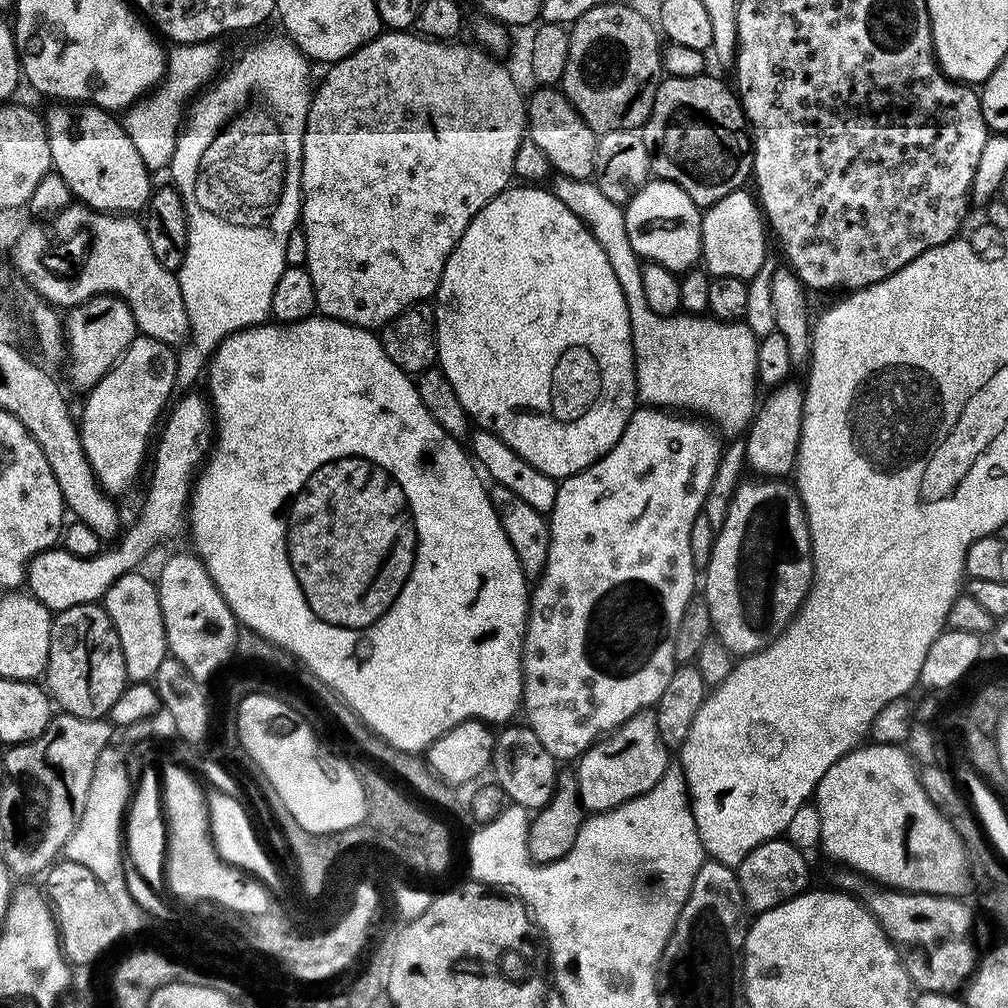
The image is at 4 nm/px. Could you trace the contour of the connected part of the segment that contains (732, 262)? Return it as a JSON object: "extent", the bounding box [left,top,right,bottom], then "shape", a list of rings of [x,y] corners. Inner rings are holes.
{"extent":[700,191,769,281],"shape":[[[751,191],[731,192],[726,194],[726,198],[703,209],[700,217],[700,254],[702,264],[708,267],[709,277],[725,276],[750,281],[769,255],[767,239],[764,213]]]}

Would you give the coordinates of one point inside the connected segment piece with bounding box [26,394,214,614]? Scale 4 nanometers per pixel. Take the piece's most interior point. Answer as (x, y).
(58, 579)

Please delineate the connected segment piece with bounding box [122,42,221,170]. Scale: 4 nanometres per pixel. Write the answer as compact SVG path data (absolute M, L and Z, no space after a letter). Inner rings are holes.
M215 43L182 44L173 47L166 56L164 78L151 94L139 99L127 109L122 123L130 134L130 142L142 154L142 162L149 170L167 169L172 163L176 149L176 137L186 120L186 109L190 101L217 75L220 64L220 52Z

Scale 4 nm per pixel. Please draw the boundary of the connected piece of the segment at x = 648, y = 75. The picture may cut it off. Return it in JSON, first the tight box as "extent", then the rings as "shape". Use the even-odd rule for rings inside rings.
{"extent":[562,2,666,134],"shape":[[[603,2],[577,18],[571,25],[568,38],[569,57],[566,58],[562,91],[578,110],[578,114],[582,114],[590,130],[603,134],[610,130],[643,129],[654,106],[654,94],[658,94],[660,81],[666,76],[661,37],[654,24],[642,14],[636,13],[627,3]]]}

